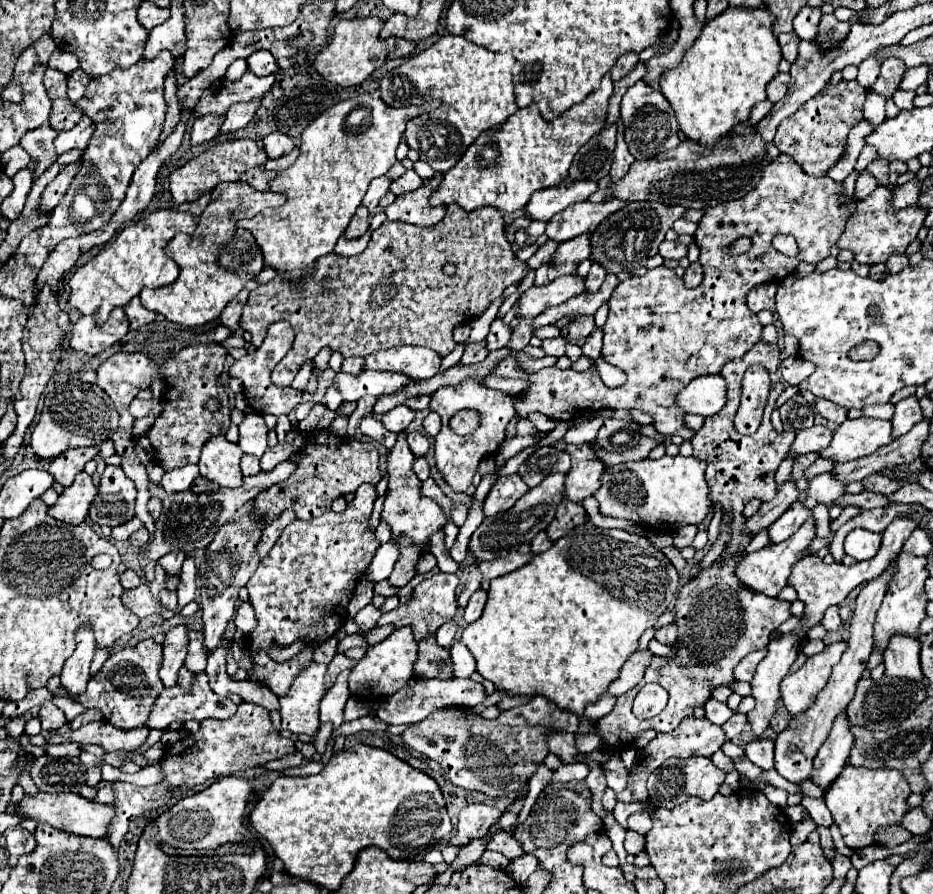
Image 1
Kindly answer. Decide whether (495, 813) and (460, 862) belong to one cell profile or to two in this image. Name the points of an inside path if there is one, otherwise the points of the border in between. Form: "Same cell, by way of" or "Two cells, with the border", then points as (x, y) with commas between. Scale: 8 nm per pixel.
Two cells, with the border (459, 849), (465, 847), (467, 844), (469, 844), (469, 842), (472, 842), (473, 840), (485, 840)

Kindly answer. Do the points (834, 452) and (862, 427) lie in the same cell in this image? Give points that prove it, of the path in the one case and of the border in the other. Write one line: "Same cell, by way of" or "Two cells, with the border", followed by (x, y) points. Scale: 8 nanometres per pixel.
Same cell, by way of (849, 445)

